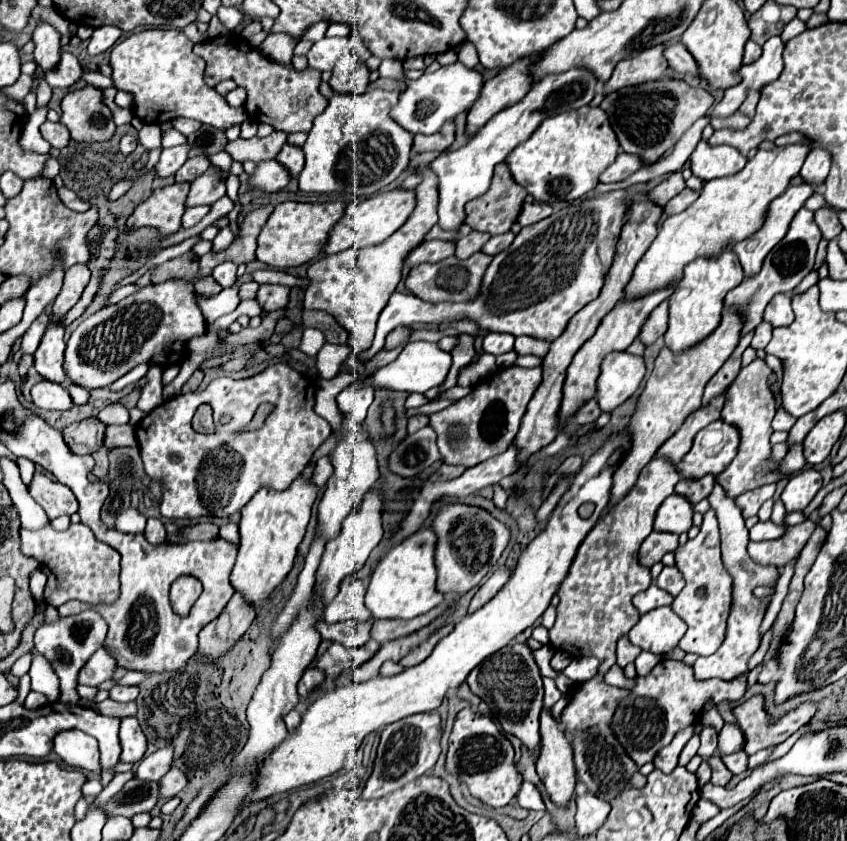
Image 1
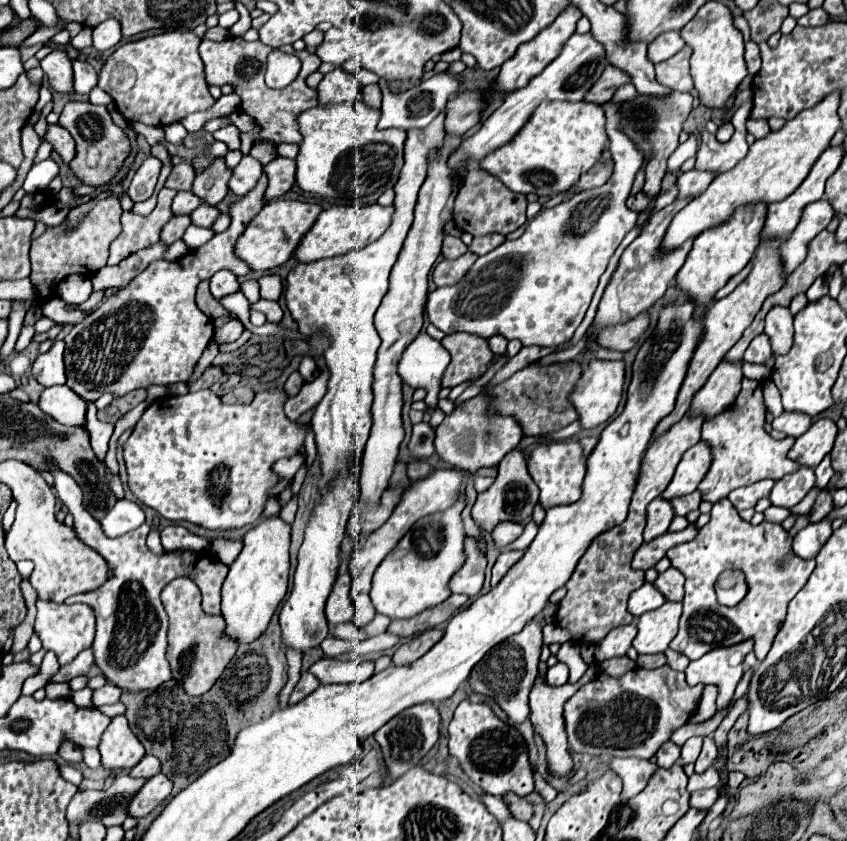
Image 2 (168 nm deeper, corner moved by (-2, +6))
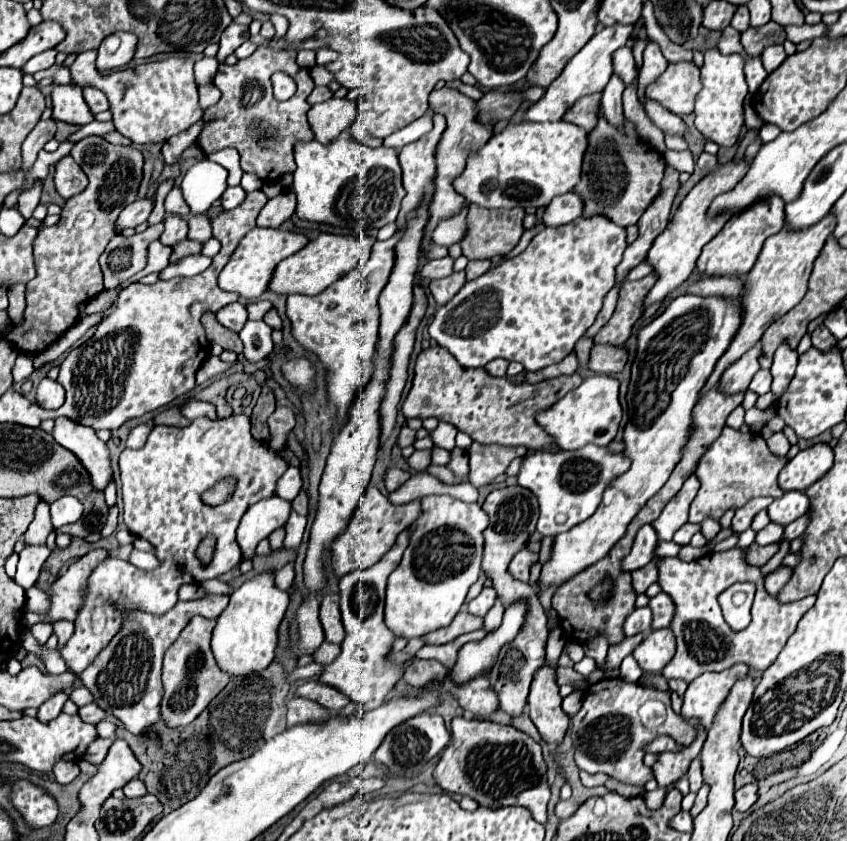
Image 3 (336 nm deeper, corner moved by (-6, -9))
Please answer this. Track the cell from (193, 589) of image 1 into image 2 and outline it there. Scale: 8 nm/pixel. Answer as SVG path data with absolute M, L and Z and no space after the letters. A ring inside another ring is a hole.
M180 578L170 582L162 592L162 604L168 614L168 662L172 678L182 686L188 696L202 696L208 692L218 676L224 672L226 664L236 652L232 640L222 638L224 622L220 616L204 614L201 606L201 592L192 580Z

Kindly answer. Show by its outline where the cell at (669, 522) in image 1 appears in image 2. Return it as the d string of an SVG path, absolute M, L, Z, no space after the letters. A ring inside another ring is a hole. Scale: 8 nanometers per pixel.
M656 498L654 502L650 502L648 508L646 508L644 542L650 542L656 536L662 536L668 530L672 518L674 518L674 512L670 508L670 502L666 502L662 498Z

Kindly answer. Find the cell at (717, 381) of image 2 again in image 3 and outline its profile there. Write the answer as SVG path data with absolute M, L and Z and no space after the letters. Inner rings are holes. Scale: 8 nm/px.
M754 345L736 363L732 363L724 371L718 387L722 387L722 391L730 391L730 395L734 395L734 391L746 391L748 385L750 385L750 379L760 369L760 365L758 365L760 349L762 349L760 345Z

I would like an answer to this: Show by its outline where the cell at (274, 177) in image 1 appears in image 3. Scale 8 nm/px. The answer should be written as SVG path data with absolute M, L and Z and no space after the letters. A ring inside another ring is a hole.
M238 185L238 187L228 187L222 195L222 207L224 209L234 209L238 207L238 203L242 203L242 199L246 199L246 191Z

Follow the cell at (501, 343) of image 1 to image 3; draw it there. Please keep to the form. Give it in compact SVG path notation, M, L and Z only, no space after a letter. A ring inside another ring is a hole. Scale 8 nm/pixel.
M494 359L484 369L490 371L490 375L494 375L494 377L504 377L506 369L508 369L508 361L506 359Z

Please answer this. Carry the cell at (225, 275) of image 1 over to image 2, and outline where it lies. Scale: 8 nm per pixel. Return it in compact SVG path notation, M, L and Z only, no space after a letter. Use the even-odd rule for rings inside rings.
M226 270L216 272L212 276L212 280L210 280L210 294L216 300L220 300L220 298L224 298L228 294L234 294L238 290L240 290L240 284L238 284L238 280L236 280L236 276L232 272L226 272Z

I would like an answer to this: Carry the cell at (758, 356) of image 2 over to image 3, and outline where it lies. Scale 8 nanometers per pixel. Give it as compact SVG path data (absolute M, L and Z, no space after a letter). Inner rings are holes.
M760 369L760 371L754 375L754 379L752 379L752 383L750 383L750 389L752 389L754 393L758 393L758 395L764 395L764 393L770 391L770 383L772 383L772 379L770 379L770 369Z

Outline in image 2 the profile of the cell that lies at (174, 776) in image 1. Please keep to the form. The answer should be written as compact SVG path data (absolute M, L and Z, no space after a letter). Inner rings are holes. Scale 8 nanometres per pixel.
M156 774L152 778L148 778L144 782L144 786L132 796L130 800L130 808L128 808L128 816L132 818L144 818L146 814L150 814L158 804L162 804L172 792L172 784L170 780L166 780L166 776Z

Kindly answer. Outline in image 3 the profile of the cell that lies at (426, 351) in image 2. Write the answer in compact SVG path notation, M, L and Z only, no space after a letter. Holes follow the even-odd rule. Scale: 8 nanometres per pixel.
M434 446L431 450L431 462L435 465L446 466L450 461L450 453Z

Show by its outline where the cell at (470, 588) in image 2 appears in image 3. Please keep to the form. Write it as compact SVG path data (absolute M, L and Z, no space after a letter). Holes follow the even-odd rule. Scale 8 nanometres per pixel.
M484 587L482 593L480 593L476 599L472 599L472 601L468 603L468 611L470 611L472 615L484 617L484 615L488 613L488 609L492 607L494 599L496 599L496 591L494 591L492 587Z

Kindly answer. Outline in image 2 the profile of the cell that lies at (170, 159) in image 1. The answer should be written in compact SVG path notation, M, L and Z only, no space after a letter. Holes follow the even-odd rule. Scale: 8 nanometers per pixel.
M150 156L144 160L144 164L136 170L136 174L130 182L130 188L128 188L128 196L132 202L142 202L152 196L160 168L162 168L162 164L158 158Z

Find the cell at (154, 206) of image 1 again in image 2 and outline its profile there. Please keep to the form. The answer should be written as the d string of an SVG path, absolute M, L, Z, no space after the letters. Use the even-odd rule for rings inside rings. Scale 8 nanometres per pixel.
M162 188L158 194L158 204L148 216L138 216L132 212L122 214L122 218L120 218L122 232L110 244L108 266L114 266L120 260L124 260L126 256L158 242L158 230L162 230L162 224L166 224L166 220L172 218L170 204L172 204L174 196L176 196L176 192Z

